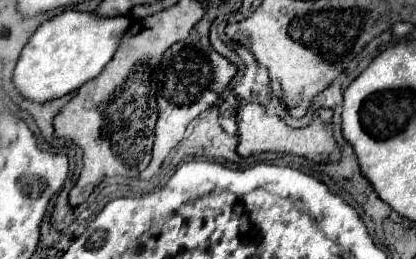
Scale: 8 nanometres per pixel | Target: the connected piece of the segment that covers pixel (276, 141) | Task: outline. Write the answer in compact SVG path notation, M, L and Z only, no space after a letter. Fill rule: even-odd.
M251 103L239 107L237 123L239 123L239 147L237 153L241 157L249 157L255 153L275 151L275 153L293 153L305 159L315 159L315 163L337 163L341 159L341 149L333 139L333 125L331 125L333 111L331 109L317 109L313 121L303 129L289 127L277 115L269 115L263 105Z

